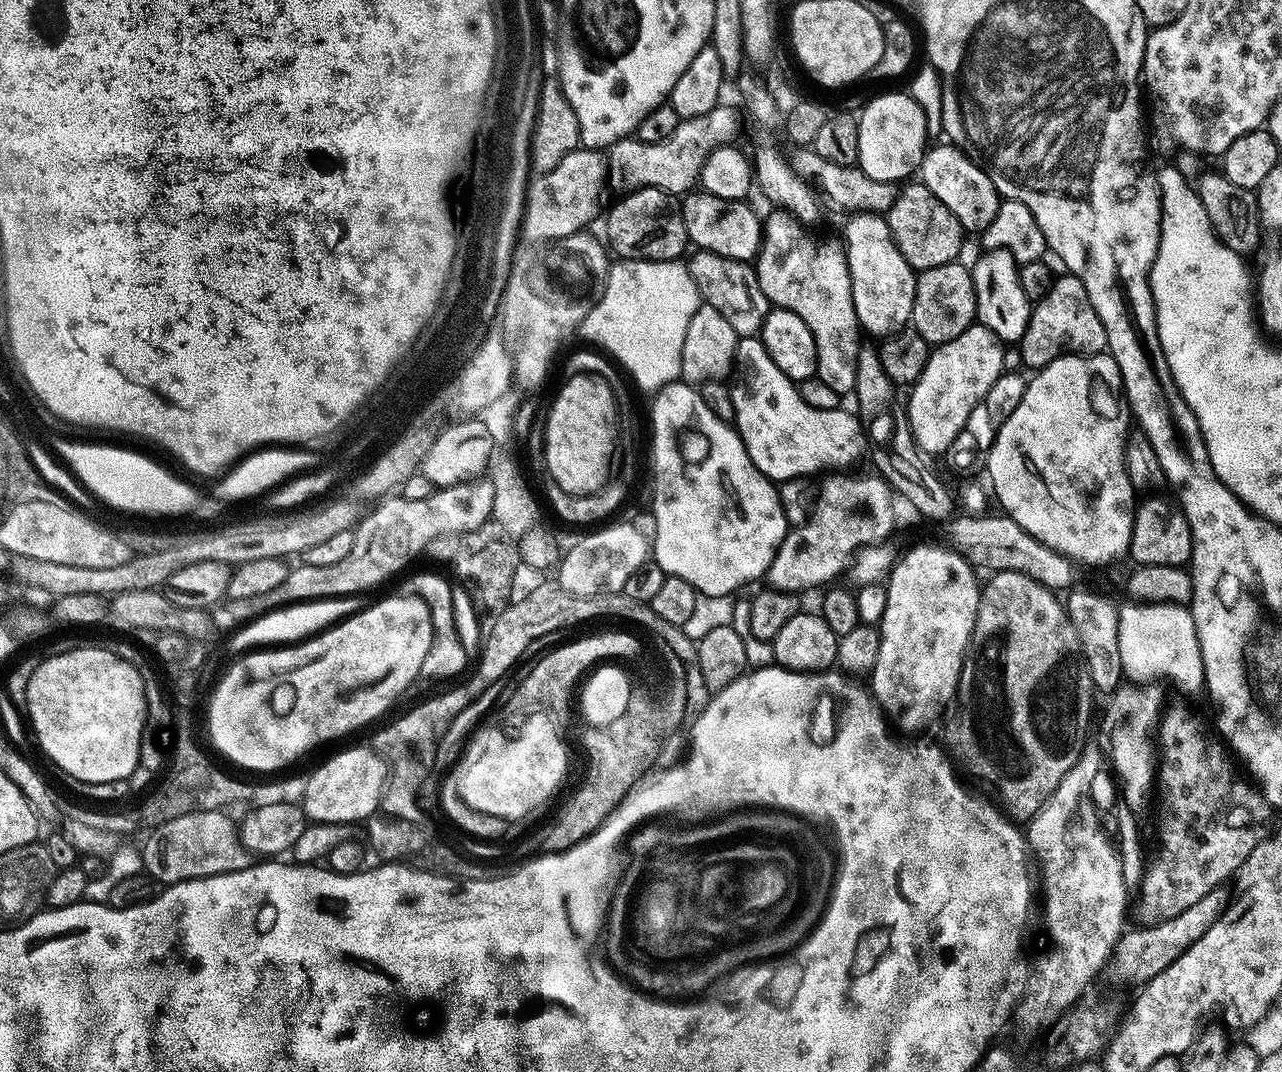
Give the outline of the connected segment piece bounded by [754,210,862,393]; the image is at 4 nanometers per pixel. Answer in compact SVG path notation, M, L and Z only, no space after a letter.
M772 210L768 220L766 216L762 224L760 251L754 261L756 277L766 294L769 305L785 308L798 314L798 318L802 318L802 322L810 326L810 334L814 334L816 347L815 379L821 380L832 392L851 393L856 386L856 367L862 347L862 341L860 341L862 329L856 320L854 310L848 255L844 253L844 245L839 239L828 240L825 244L815 244L808 236L796 236L792 223L794 223L794 217L791 212Z

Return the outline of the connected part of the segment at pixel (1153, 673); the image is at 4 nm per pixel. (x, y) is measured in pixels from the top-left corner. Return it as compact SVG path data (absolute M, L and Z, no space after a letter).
M1127 602L1120 604L1118 611L1118 654L1122 658L1124 675L1134 682L1156 682L1159 676L1168 676L1171 673L1175 678L1189 684L1192 691L1196 692L1205 687L1206 675L1204 673L1204 658L1198 634L1194 626L1191 611L1183 604L1146 604L1143 602Z

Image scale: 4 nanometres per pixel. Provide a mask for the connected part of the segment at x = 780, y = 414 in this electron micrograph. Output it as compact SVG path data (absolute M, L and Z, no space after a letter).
M745 336L737 339L734 371L730 376L730 391L736 418L734 427L739 432L754 466L762 475L773 482L799 480L811 477L811 472L823 473L825 470L848 470L852 463L864 452L866 433L857 417L842 409L831 412L828 408L815 408L804 401L799 392L797 381L786 378L778 366L774 366L774 358L766 354L766 346L756 336Z

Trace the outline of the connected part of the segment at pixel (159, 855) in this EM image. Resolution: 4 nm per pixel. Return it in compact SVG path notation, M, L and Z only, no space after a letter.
M227 811L191 812L159 825L147 833L142 868L161 885L177 884L183 880L197 880L203 876L217 876L251 868L253 853L243 844L237 821Z

